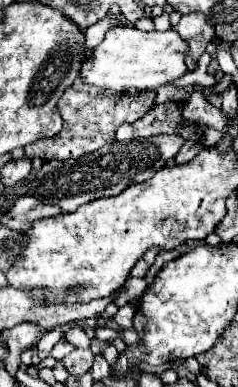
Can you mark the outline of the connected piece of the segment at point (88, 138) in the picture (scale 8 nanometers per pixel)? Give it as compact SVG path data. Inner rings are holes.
M75 79L75 83L59 99L59 113L63 117L63 129L55 137L35 141L35 143L27 145L25 153L31 159L39 157L39 159L45 159L45 161L77 159L81 155L93 153L99 147L103 147L105 143L113 143L115 131L117 131L119 125L129 123L129 121L137 121L139 117L143 117L143 113L147 113L155 105L155 95L157 95L155 91L107 93L103 89L95 89L95 87L87 85L85 81Z

